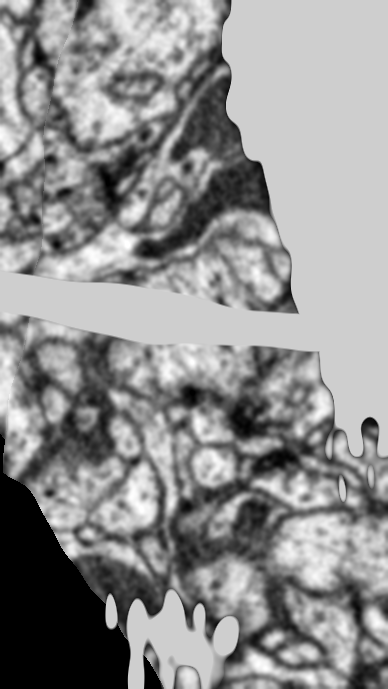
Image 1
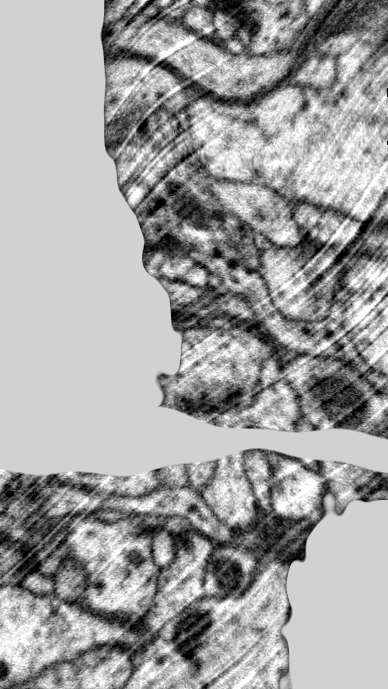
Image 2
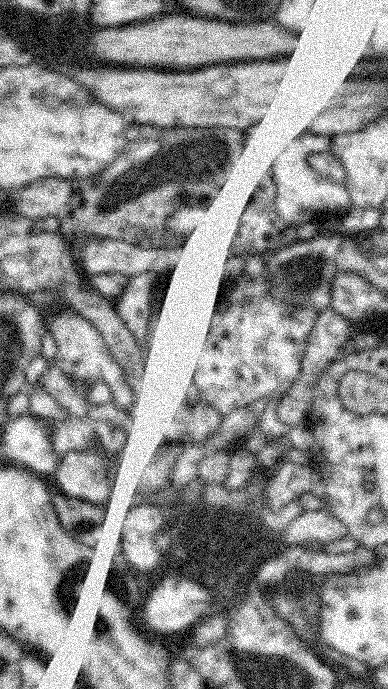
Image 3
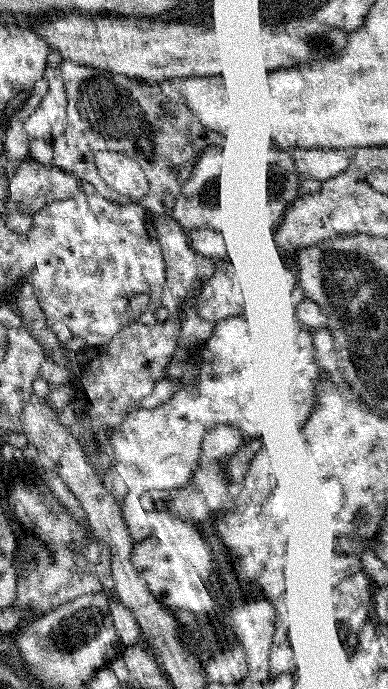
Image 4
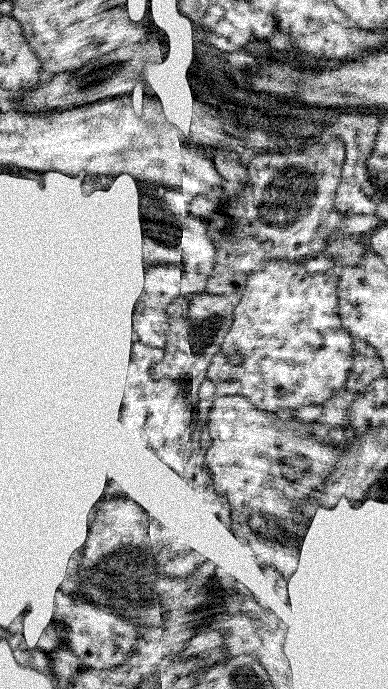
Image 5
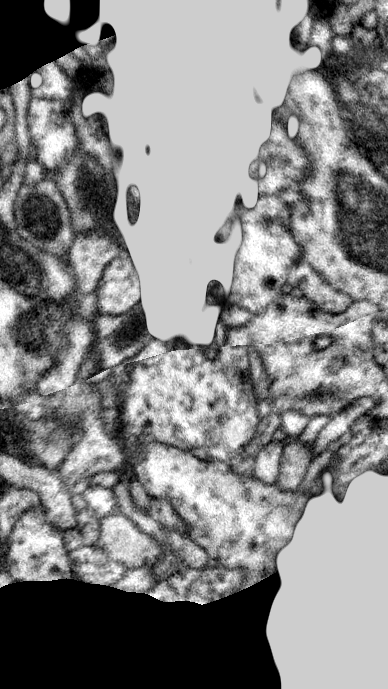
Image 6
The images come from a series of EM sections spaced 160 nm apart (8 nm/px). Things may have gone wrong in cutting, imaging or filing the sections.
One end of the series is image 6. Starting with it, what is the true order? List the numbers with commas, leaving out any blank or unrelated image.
6, 5, 4, 3, 2, 1

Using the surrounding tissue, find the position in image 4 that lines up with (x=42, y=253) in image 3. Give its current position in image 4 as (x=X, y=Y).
(x=314, y=210)

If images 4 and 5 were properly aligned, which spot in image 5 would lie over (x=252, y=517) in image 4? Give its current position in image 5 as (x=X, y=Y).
(x=73, y=575)

